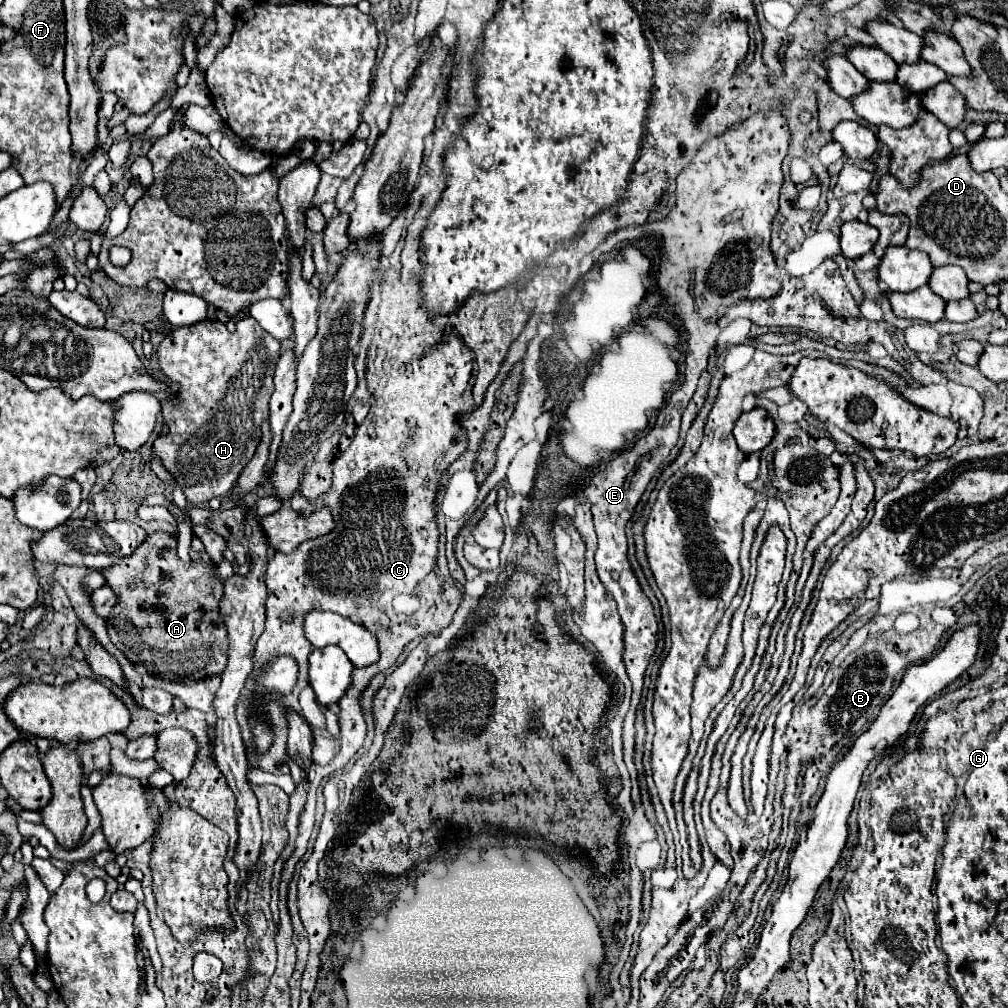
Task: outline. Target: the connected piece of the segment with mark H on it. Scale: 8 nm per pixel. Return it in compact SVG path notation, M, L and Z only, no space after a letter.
M249 315L237 321L235 333L229 333L221 321L205 319L195 325L179 327L167 335L157 347L157 357L165 377L179 387L179 399L161 403L163 421L169 431L153 443L149 461L159 459L161 467L181 483L185 499L191 505L203 505L211 497L223 497L233 489L241 469L253 459L253 453L261 443L261 425L269 417L273 369L277 357L281 357L281 343L275 337L269 337L269 333L265 333Z

